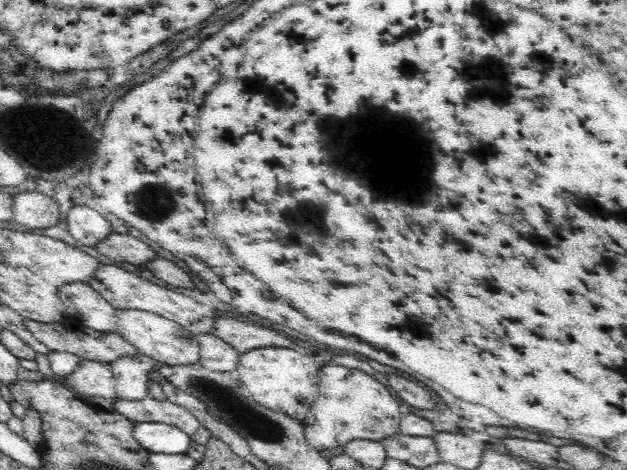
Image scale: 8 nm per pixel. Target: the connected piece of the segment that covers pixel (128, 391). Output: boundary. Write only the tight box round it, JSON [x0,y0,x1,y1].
[110,355,155,400]

